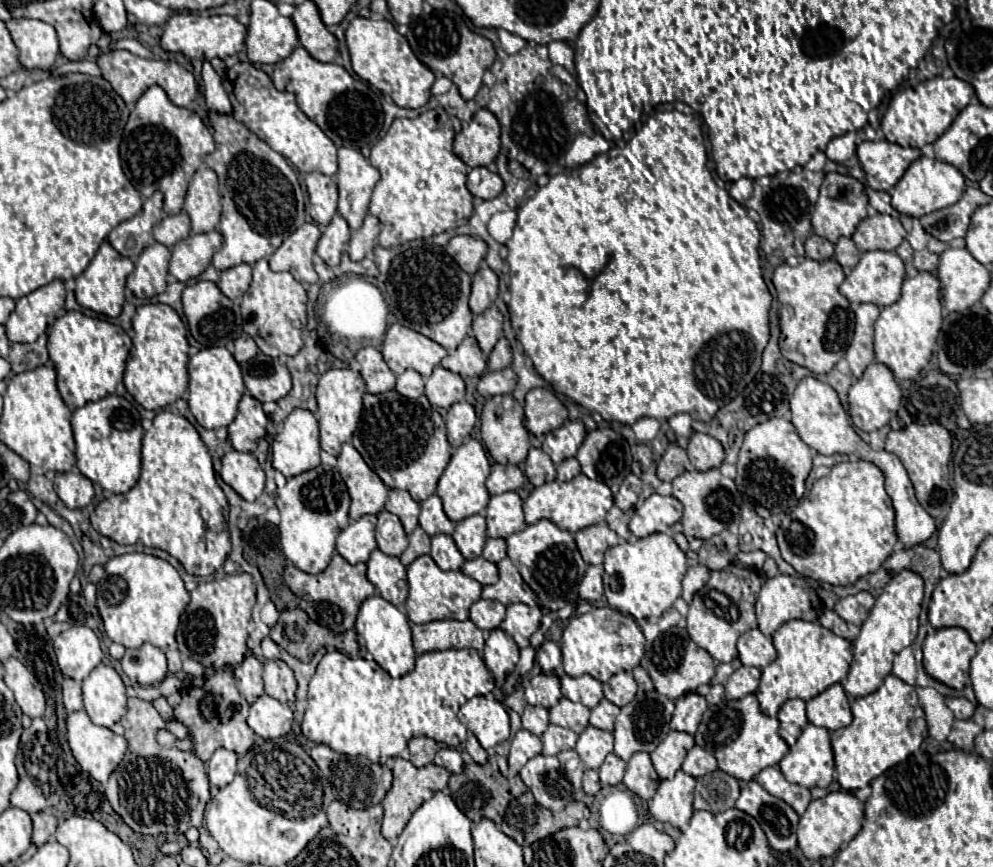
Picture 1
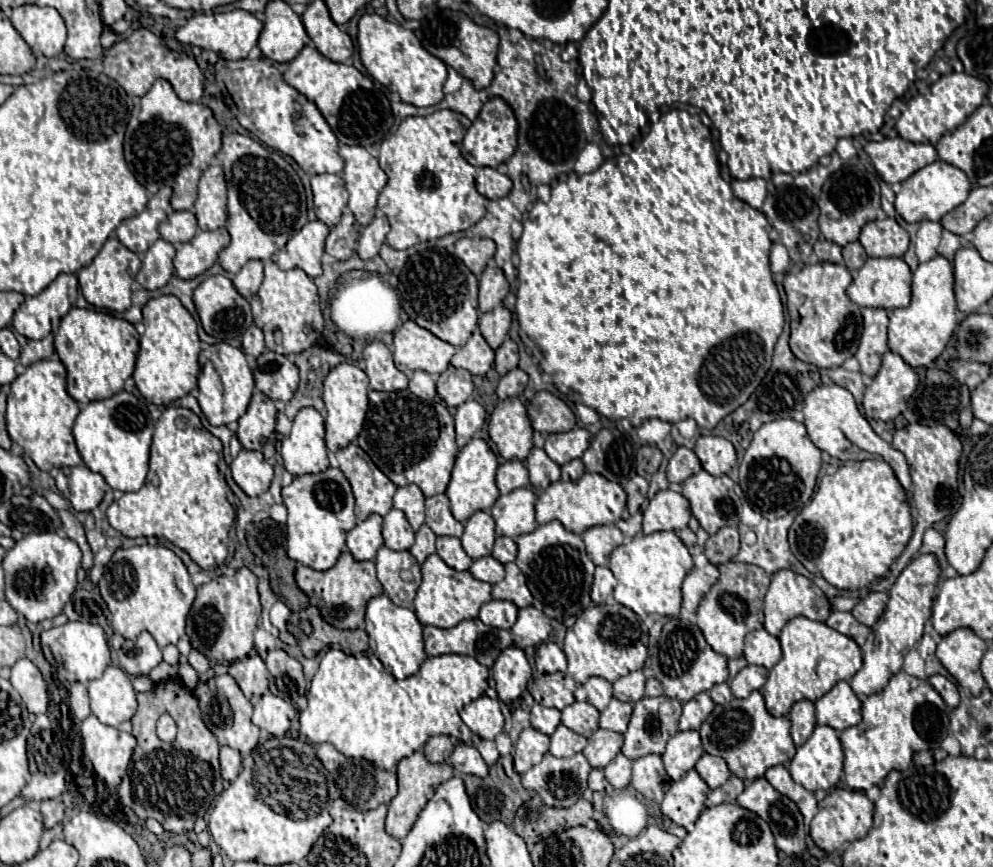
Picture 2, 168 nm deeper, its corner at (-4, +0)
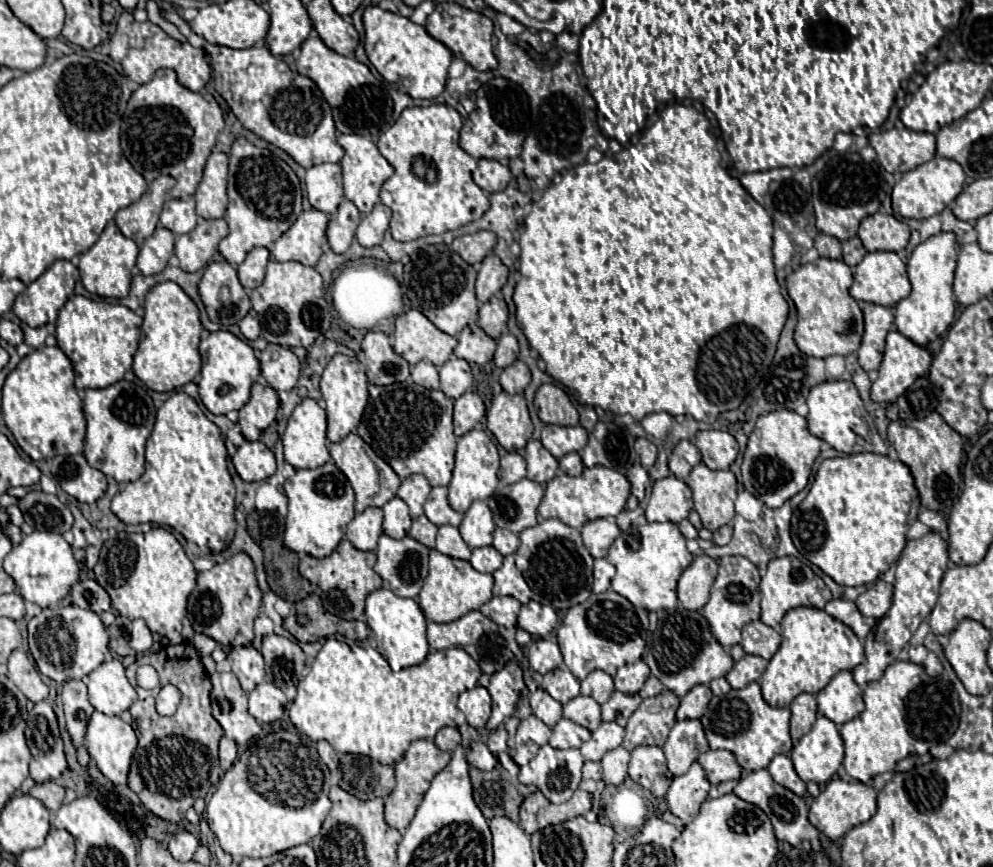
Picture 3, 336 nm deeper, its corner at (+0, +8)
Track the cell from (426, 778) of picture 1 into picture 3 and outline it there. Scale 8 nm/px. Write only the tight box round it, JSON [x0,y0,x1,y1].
[384,741,450,831]

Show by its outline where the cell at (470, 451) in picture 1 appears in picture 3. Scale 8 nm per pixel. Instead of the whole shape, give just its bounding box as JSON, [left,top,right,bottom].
[448,431,498,513]

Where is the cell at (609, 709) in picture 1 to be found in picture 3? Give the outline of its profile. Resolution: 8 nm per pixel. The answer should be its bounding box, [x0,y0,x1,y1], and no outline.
[602,691,642,727]

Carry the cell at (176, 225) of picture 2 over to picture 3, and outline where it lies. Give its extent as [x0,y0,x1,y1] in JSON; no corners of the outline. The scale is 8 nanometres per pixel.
[160,199,198,235]

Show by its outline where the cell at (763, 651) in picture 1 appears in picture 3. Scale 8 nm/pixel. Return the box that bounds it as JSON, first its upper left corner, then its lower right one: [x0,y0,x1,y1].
[740,621,780,659]

